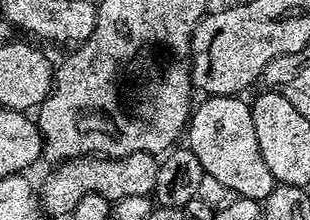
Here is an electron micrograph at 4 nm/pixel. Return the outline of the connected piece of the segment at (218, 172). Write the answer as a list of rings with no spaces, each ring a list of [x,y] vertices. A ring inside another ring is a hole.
[[[207,96],[206,101],[197,102],[196,108],[189,114],[188,147],[200,159],[200,167],[207,178],[218,185],[231,189],[238,197],[247,197],[250,201],[265,202],[266,196],[274,190],[276,184],[264,155],[260,155],[260,143],[256,143],[256,127],[252,123],[252,108],[246,105],[241,96]]]

